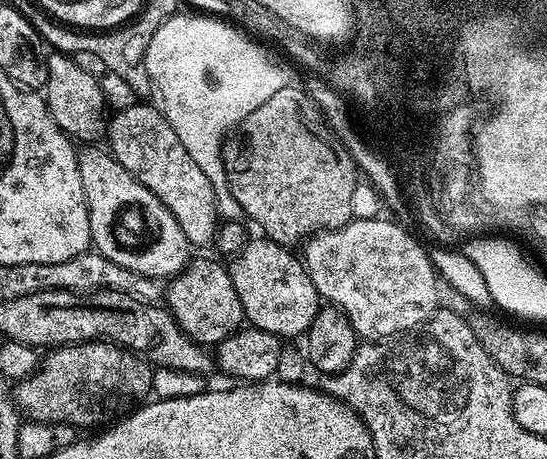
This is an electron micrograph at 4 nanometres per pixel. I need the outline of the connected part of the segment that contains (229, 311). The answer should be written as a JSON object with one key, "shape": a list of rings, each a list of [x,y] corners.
{"shape":[[[193,258],[167,287],[166,307],[184,334],[194,342],[215,345],[241,330],[245,322],[242,301],[238,301],[238,292],[234,289],[234,281],[229,277],[225,264],[215,263],[212,259]]]}

